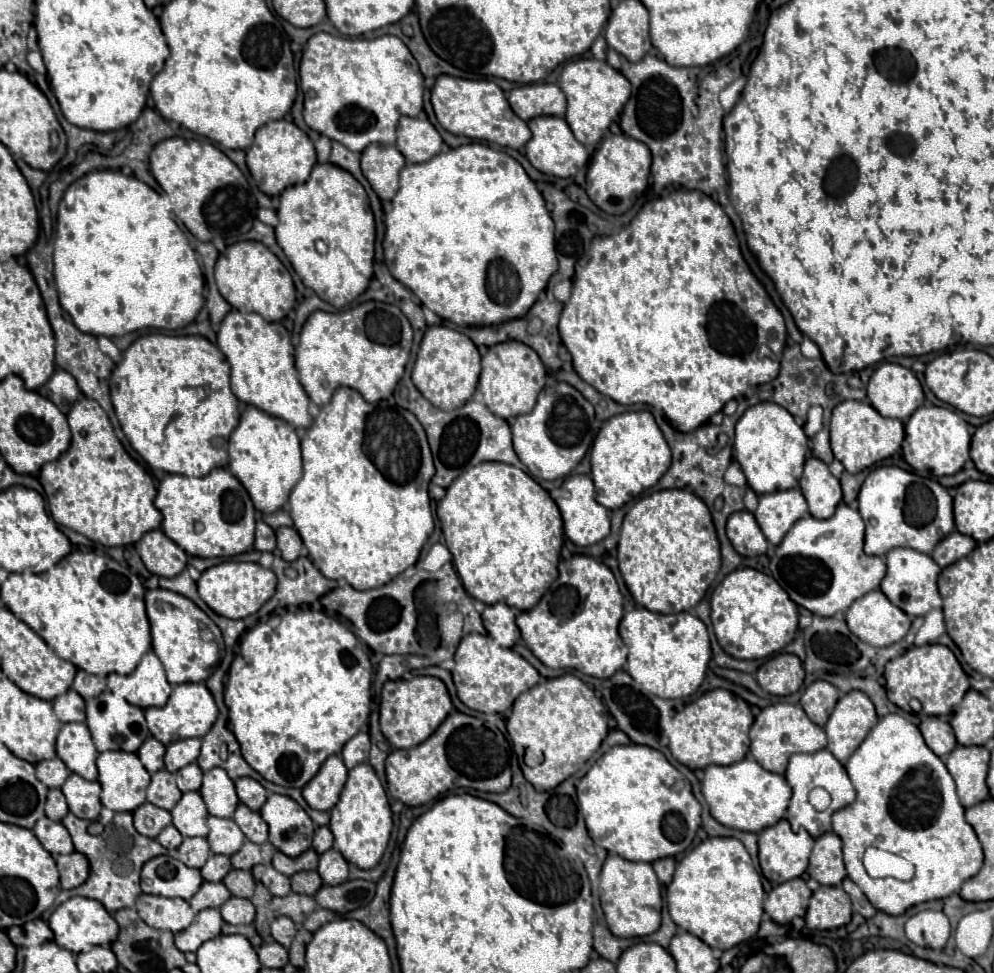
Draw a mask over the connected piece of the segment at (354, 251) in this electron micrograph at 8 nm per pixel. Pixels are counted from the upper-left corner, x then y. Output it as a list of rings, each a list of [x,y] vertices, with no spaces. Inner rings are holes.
[[[331,163],[315,165],[307,183],[287,187],[279,195],[277,215],[279,215],[279,225],[275,227],[277,243],[305,287],[313,289],[323,301],[327,301],[333,307],[349,305],[367,289],[373,277],[375,223],[373,223],[373,213],[369,207],[367,193],[361,187],[361,183],[353,179],[353,175],[349,175],[347,171],[341,171],[341,167],[333,167]]]

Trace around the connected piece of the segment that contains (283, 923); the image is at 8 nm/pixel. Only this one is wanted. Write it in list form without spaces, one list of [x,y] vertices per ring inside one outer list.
[[[277,917],[271,923],[271,937],[277,943],[281,943],[283,947],[289,947],[291,945],[295,933],[297,933],[297,927],[295,927],[295,923],[289,917]]]

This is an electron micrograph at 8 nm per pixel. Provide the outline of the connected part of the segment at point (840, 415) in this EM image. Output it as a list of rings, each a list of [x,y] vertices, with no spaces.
[[[843,401],[833,409],[831,415],[831,449],[835,459],[843,463],[849,473],[859,473],[877,461],[891,457],[905,437],[903,423],[899,419],[889,419],[879,415],[869,403],[863,401]]]

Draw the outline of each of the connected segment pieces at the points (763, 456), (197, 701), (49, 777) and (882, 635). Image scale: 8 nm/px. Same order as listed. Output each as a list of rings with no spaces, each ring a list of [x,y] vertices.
[[[757,403],[749,407],[735,427],[735,459],[741,465],[749,487],[757,493],[785,491],[797,487],[803,463],[809,451],[809,439],[795,417],[777,403]]]
[[[183,683],[183,685],[173,687],[171,697],[165,707],[145,709],[145,719],[147,719],[151,735],[157,741],[161,741],[163,745],[169,745],[179,739],[203,737],[217,719],[217,705],[213,701],[213,695],[209,693],[209,689],[203,683]]]
[[[57,757],[39,761],[35,767],[37,767],[37,779],[41,783],[45,783],[49,789],[59,789],[65,783],[65,779],[69,777],[69,769]]]
[[[879,589],[857,599],[845,611],[845,621],[853,635],[873,647],[889,647],[901,641],[911,627],[909,615],[895,607]]]

